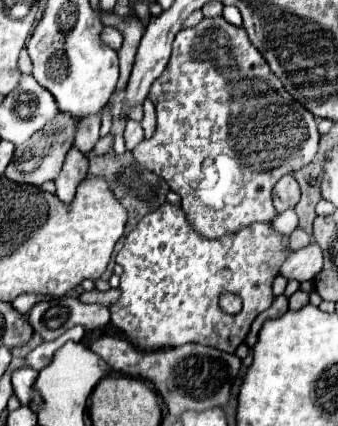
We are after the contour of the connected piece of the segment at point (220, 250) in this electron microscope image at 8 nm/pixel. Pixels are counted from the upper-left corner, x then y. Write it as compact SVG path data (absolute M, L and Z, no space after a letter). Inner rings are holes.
M165 202L137 222L137 226L127 234L123 248L115 258L123 272L119 284L121 296L111 306L111 322L121 328L135 346L145 350L171 346L175 348L187 342L199 342L223 352L235 352L235 348L245 340L251 322L271 306L271 286L279 276L279 266L285 262L285 258L287 246L271 222L255 222L241 228L239 232L225 234L219 240L209 240L189 224L181 204ZM225 292L233 292L243 298L241 314L229 316L221 312L219 296Z

